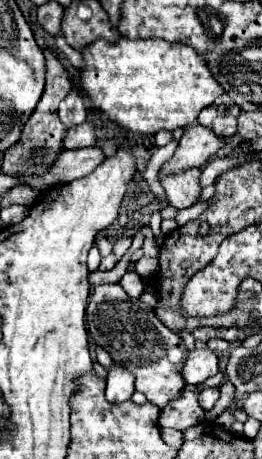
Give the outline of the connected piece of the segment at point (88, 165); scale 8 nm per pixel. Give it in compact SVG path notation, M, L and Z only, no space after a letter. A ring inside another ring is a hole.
M98 145L84 149L70 149L60 153L60 161L56 161L52 173L46 173L44 177L20 177L20 179L30 183L34 189L48 189L52 185L64 185L74 179L90 175L102 161L104 151Z

